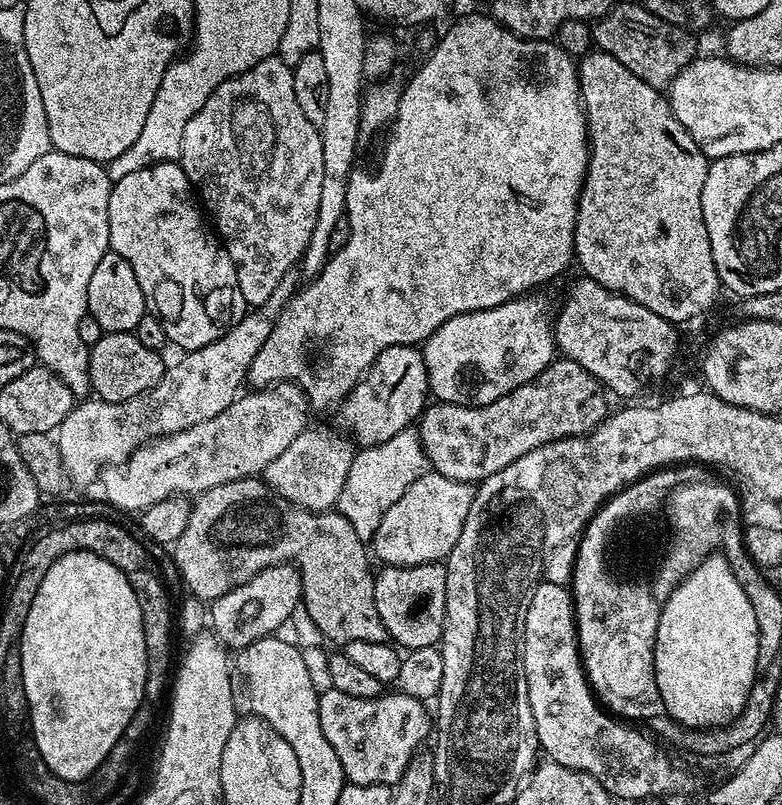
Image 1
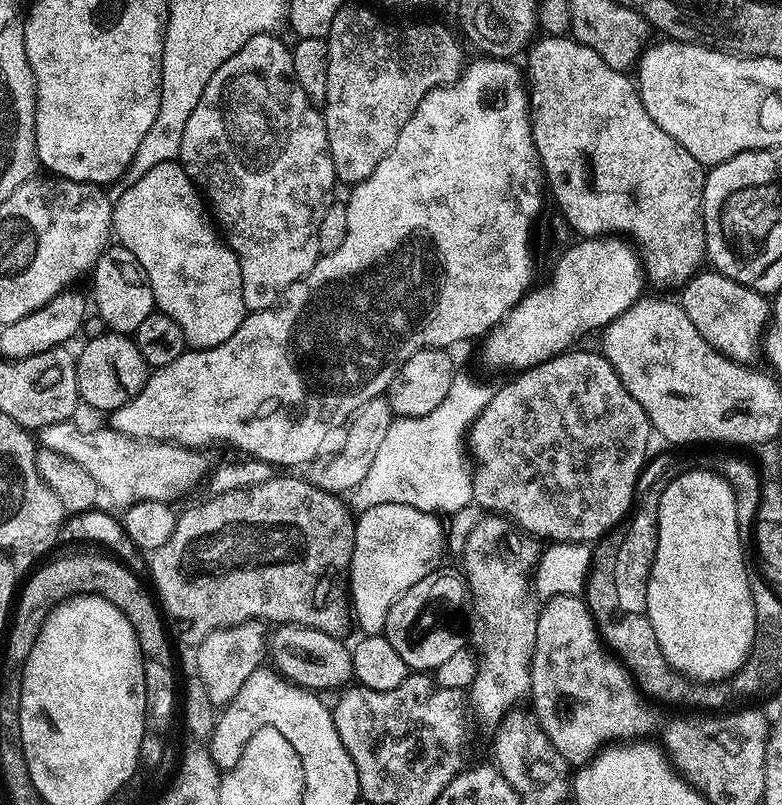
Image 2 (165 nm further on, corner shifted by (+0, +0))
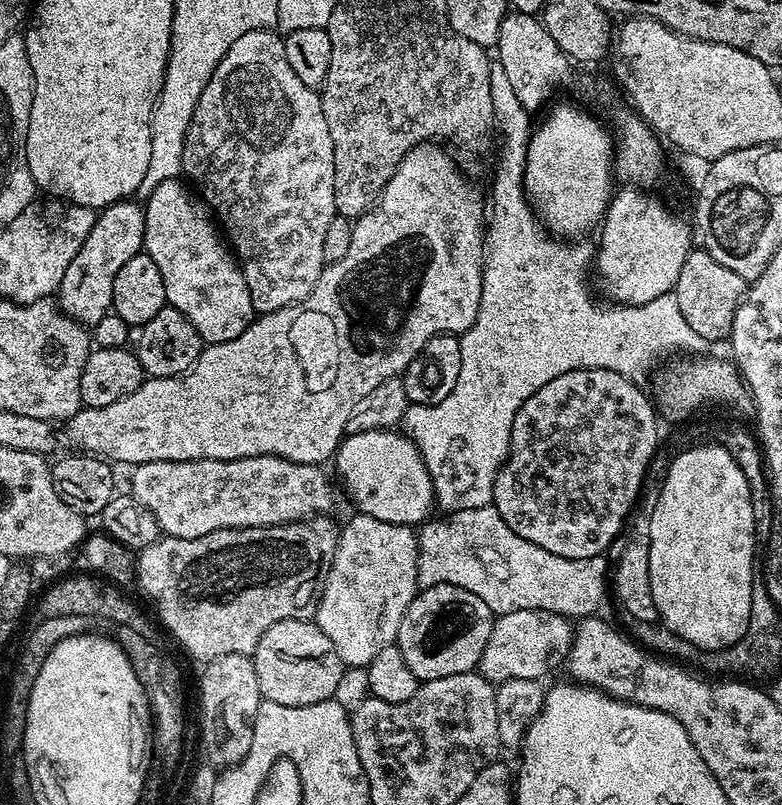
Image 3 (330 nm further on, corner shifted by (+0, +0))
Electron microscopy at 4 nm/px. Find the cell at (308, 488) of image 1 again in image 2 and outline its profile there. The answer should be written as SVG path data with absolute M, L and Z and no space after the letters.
M375 396L370 402L363 404L343 429L344 437L340 440L340 448L334 449L325 460L315 458L308 461L306 478L314 486L327 492L351 493L352 489L358 486L358 482L362 482L362 478L366 478L366 474L370 471L370 466L378 455L378 446L382 443L382 438L386 438L386 430L390 430L393 419L392 407L388 405L384 396Z

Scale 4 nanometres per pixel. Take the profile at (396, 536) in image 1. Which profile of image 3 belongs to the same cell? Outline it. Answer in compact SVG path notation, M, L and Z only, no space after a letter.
M363 514L353 517L340 533L314 623L334 642L347 667L362 668L382 646L396 642L402 614L418 591L416 559L420 549L417 533L407 524L391 524Z

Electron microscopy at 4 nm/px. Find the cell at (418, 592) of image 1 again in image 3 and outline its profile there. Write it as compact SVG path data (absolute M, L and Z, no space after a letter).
M429 584L417 591L398 626L396 648L406 658L406 666L423 682L473 671L492 633L494 613L470 590L449 584Z

